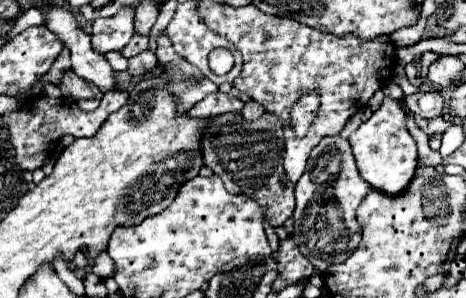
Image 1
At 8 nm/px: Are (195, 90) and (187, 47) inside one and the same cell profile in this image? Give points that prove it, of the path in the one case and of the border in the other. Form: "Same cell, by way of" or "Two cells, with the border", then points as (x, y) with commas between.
Two cells, with the border (165, 31), (170, 38), (175, 52), (187, 62), (194, 64), (211, 82), (218, 85)

